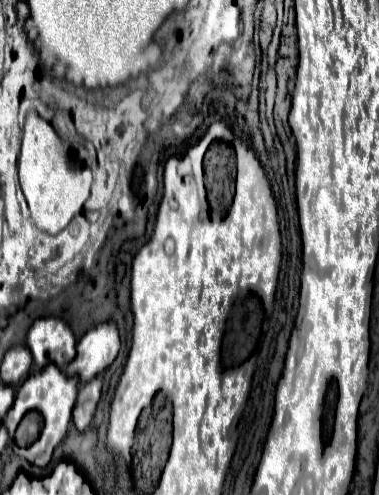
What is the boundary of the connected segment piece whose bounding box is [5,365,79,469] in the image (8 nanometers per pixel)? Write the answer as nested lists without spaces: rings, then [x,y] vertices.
[[[47,365],[41,373],[35,373],[25,383],[21,383],[21,387],[17,389],[17,401],[13,403],[13,409],[9,409],[9,413],[5,417],[5,427],[9,429],[11,435],[15,435],[17,425],[29,411],[39,411],[45,417],[45,427],[41,431],[41,437],[31,447],[21,449],[21,447],[13,445],[15,455],[25,457],[35,467],[41,467],[41,469],[47,467],[55,447],[61,445],[69,433],[69,425],[73,423],[73,409],[77,403],[77,393],[79,393],[79,381],[73,381],[73,377],[67,377],[55,365]]]

